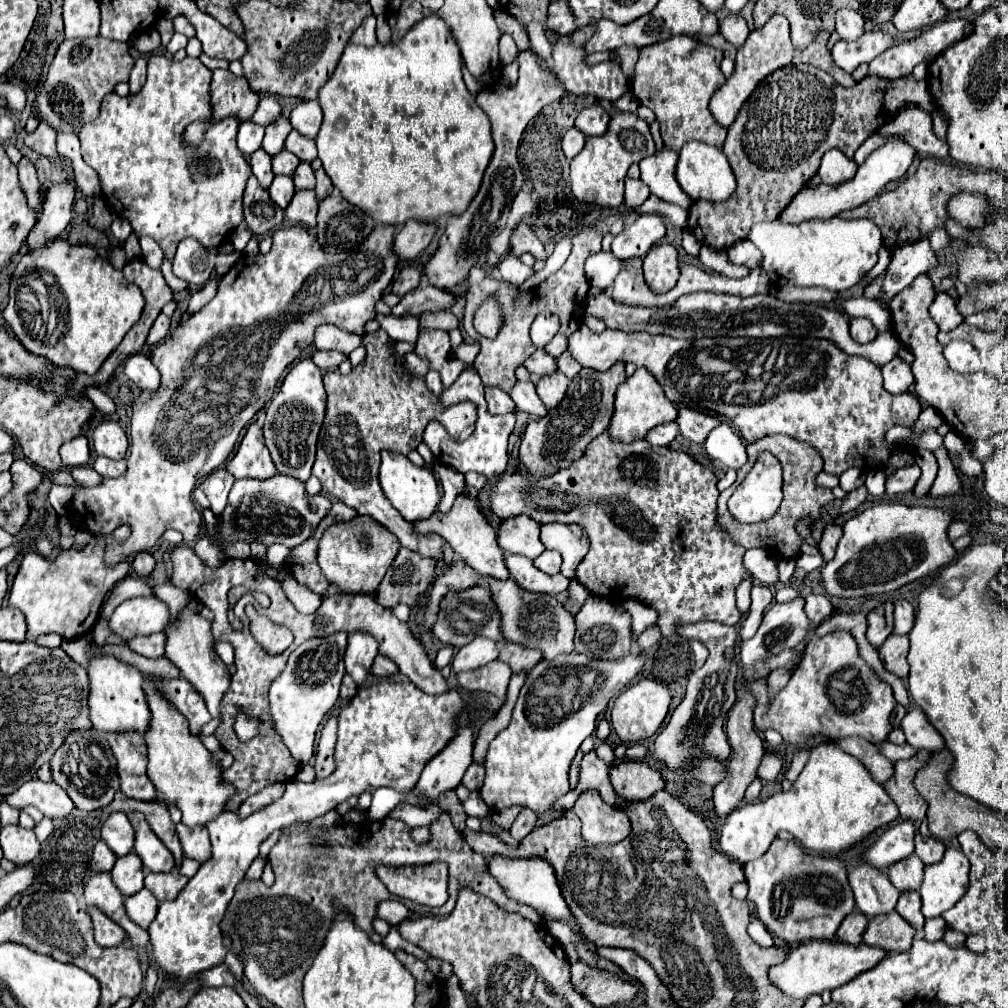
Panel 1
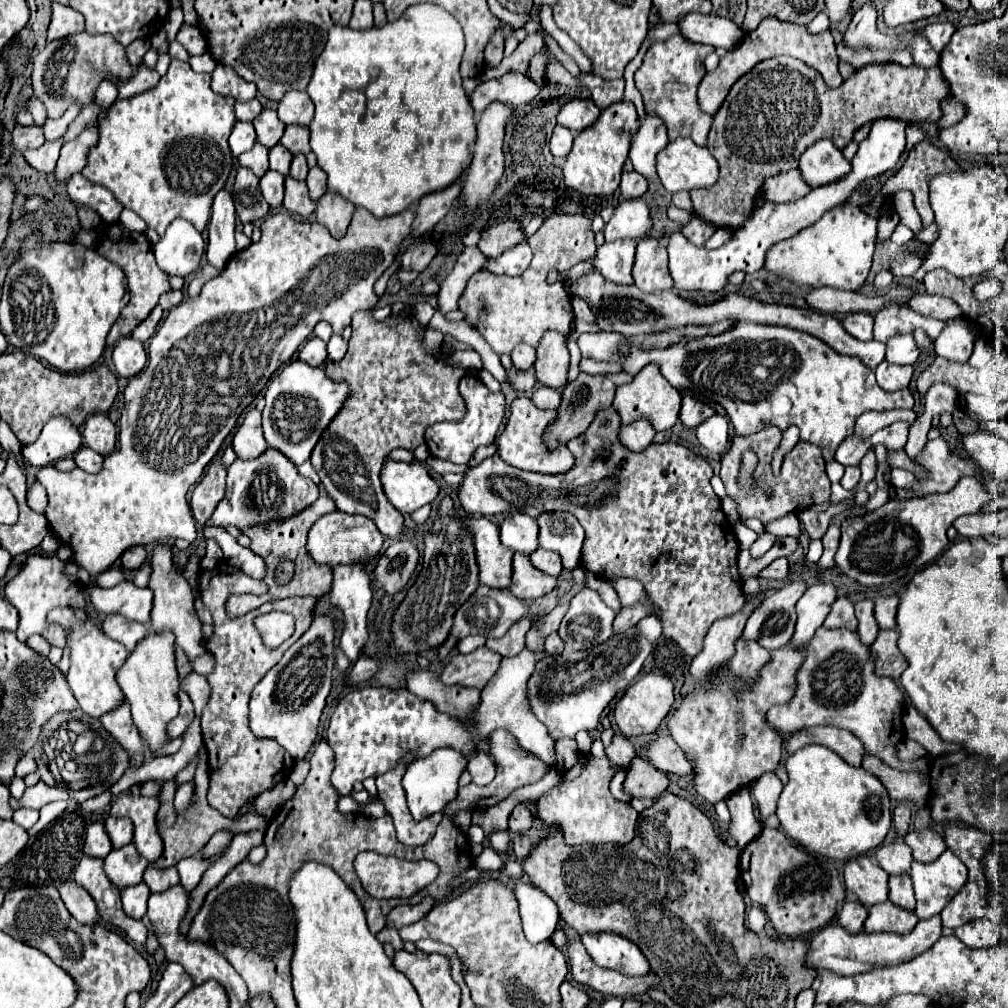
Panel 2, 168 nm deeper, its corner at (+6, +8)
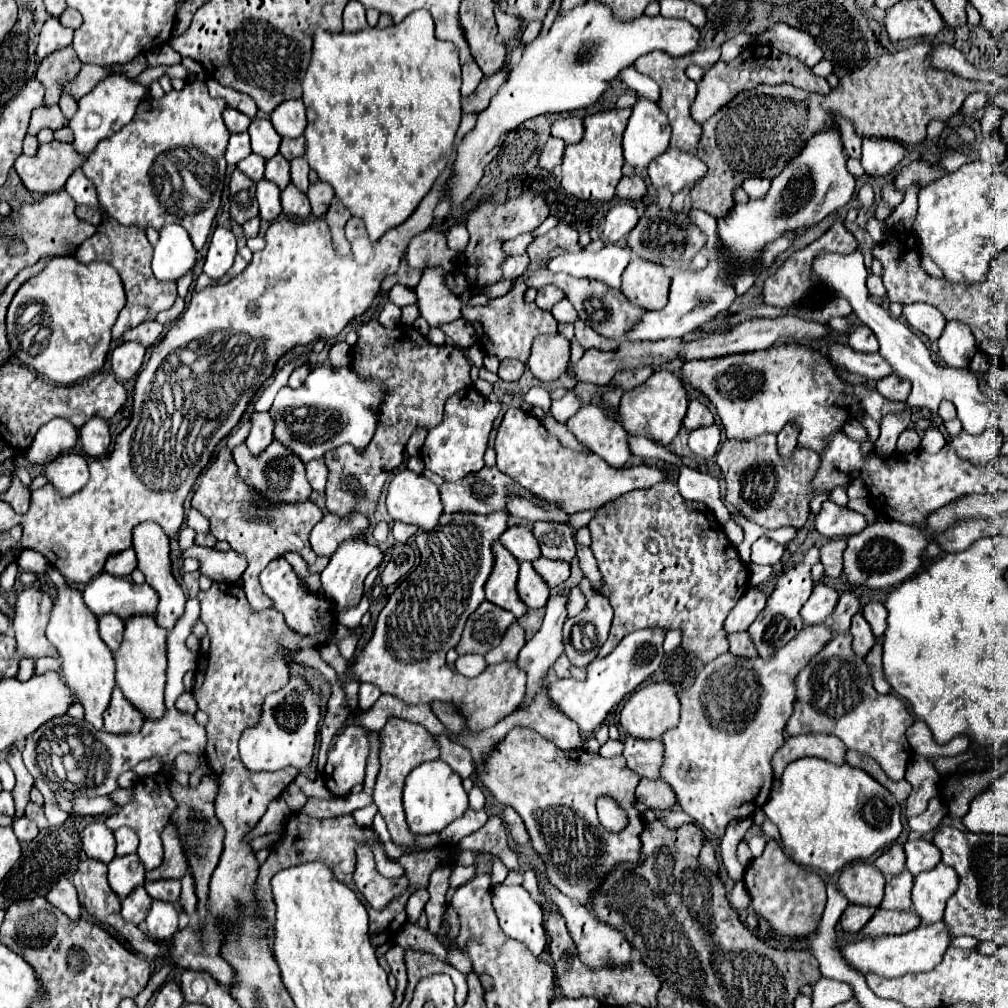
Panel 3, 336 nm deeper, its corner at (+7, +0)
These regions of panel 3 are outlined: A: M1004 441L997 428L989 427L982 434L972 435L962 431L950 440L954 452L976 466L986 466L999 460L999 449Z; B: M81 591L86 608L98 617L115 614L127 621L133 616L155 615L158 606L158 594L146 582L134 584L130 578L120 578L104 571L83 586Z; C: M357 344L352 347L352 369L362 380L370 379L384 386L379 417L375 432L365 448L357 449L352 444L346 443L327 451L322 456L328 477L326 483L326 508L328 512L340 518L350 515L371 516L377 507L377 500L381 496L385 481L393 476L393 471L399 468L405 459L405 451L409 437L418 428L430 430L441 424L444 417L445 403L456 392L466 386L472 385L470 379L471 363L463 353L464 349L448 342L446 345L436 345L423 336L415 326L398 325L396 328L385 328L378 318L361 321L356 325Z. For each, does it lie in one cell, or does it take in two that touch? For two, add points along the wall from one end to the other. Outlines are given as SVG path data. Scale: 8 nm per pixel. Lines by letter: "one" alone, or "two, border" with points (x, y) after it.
A: one
B: one
C: one

